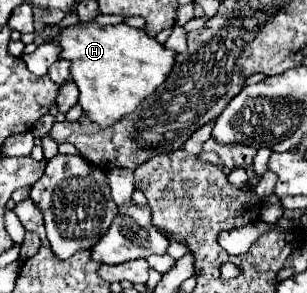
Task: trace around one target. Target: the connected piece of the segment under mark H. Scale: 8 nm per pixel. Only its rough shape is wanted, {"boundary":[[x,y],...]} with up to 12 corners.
{"boundary":[[128,24],[64,28],[78,106],[100,128],[170,76],[176,52]]}

